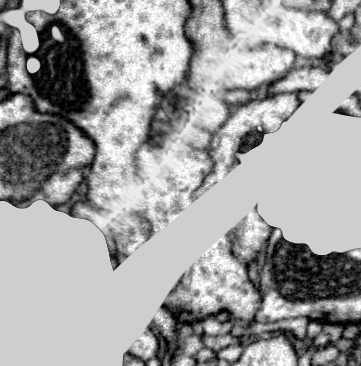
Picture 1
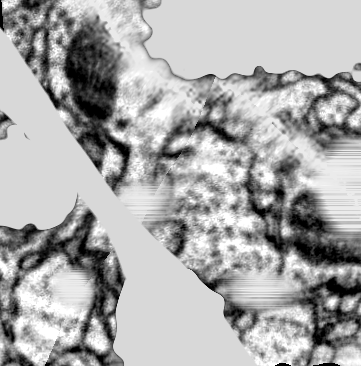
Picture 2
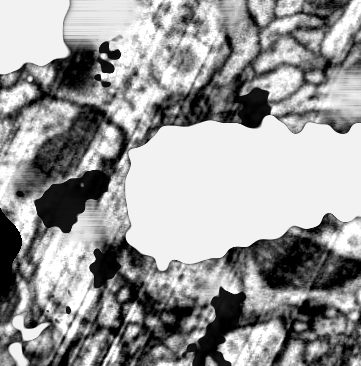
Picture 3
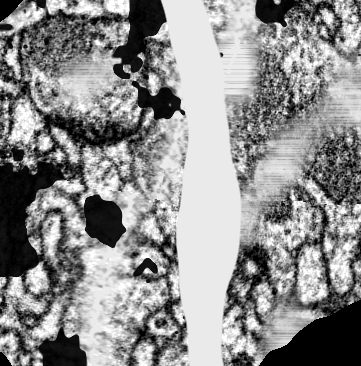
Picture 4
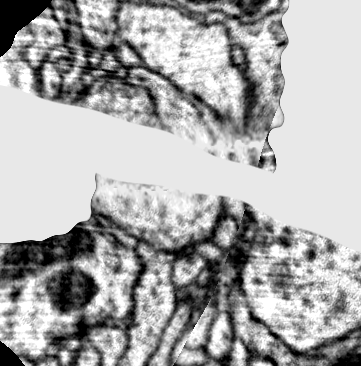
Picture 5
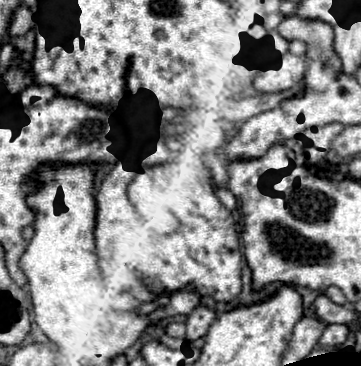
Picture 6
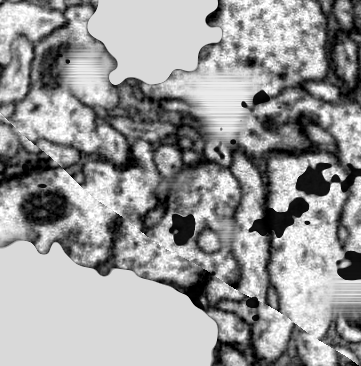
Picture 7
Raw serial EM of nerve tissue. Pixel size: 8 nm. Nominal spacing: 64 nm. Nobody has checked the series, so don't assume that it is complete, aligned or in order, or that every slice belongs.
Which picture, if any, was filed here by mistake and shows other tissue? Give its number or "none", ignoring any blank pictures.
4

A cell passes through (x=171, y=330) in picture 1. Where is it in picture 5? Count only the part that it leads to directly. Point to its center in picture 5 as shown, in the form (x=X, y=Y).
(x=109, y=63)

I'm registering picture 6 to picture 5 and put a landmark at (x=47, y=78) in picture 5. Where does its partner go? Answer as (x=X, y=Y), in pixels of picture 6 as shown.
(x=200, y=332)

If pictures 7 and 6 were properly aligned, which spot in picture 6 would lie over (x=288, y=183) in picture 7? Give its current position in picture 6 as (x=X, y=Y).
(x=80, y=185)

